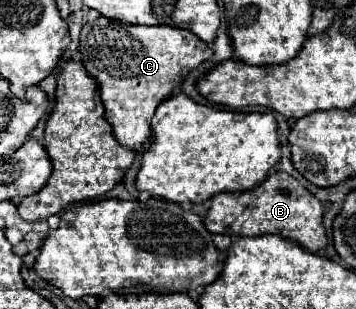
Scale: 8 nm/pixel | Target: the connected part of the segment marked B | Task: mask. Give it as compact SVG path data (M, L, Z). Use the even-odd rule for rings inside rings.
M274 171L268 175L268 179L264 179L258 187L250 191L214 195L204 225L210 233L220 233L228 237L256 237L276 233L280 237L296 241L310 253L318 253L328 243L322 217L322 203L304 185L300 185L300 181L284 171Z

